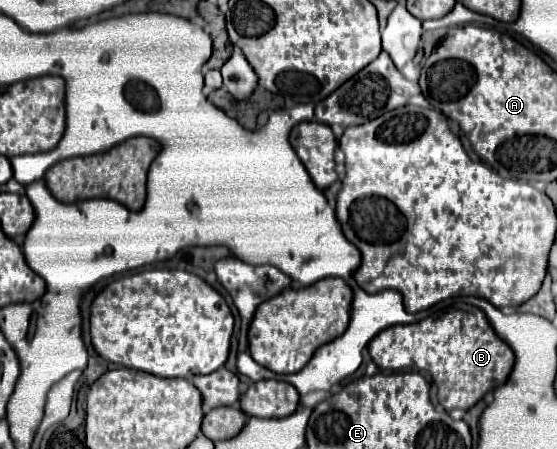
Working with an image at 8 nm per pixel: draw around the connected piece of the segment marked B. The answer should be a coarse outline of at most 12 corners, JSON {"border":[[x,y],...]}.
{"border":[[476,306],[390,326],[382,372],[426,362],[446,412],[472,408],[514,364]]}

